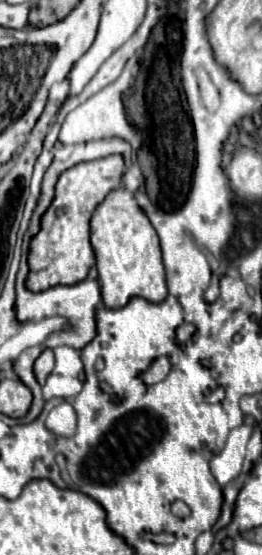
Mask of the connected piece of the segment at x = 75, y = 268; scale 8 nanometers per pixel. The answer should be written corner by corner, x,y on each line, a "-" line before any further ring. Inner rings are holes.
106,156
92,162
82,162
60,174
54,200
40,218
40,230
30,240
28,248
28,276
26,288
32,292
50,286
74,286
82,282
94,266
94,252
90,246
90,216
104,196
120,186
124,160
120,156

